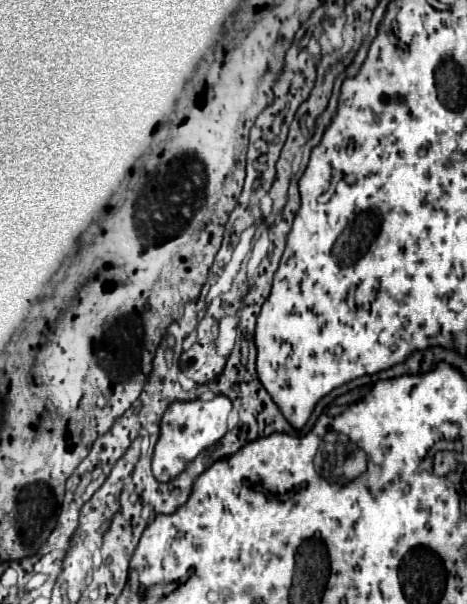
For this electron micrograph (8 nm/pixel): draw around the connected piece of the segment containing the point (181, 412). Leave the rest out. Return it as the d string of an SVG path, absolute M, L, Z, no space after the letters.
M215 395L211 401L175 401L167 407L161 419L161 433L153 455L153 475L157 481L175 479L203 449L217 443L227 433L227 417L231 401L225 395Z

